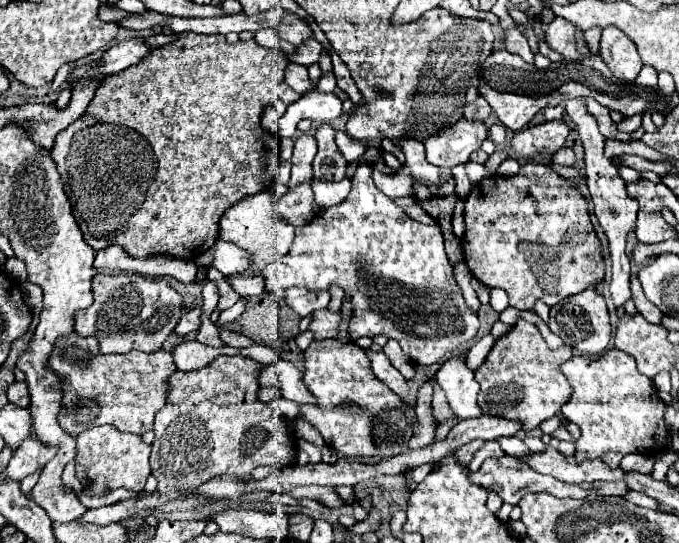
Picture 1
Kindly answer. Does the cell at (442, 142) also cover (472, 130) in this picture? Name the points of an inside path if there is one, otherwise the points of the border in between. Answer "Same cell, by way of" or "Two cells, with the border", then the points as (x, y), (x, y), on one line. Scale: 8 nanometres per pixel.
Same cell, by way of (470, 129)

